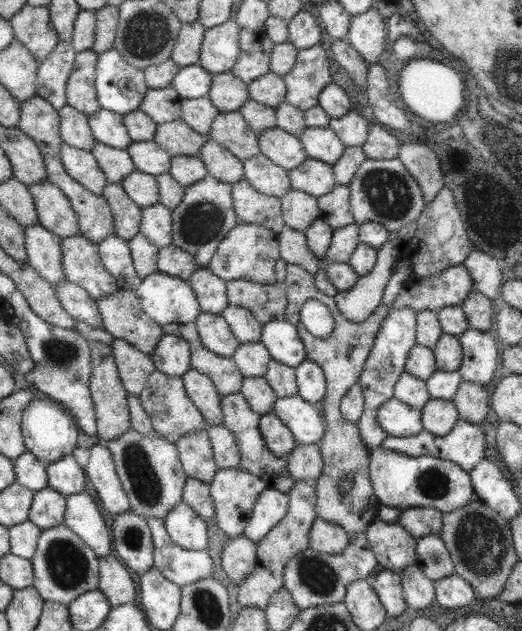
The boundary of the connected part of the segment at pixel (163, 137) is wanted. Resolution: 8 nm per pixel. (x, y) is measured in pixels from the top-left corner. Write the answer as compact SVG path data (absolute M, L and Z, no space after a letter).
M182 118L158 124L155 141L173 156L193 155L202 157L202 149L209 136L199 133Z

